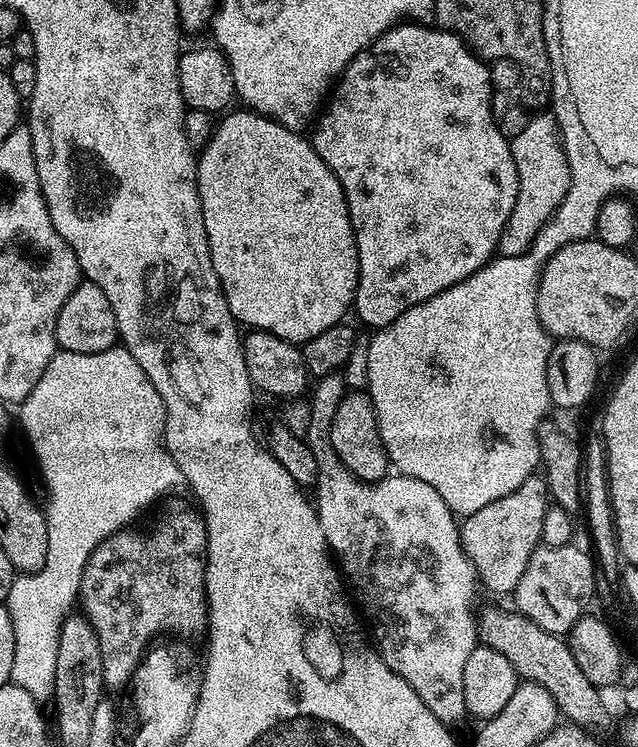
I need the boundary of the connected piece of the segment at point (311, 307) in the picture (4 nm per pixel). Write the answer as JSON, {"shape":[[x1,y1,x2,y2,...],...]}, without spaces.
{"shape":[[251,110,243,111,229,111,223,117,225,120,217,126,216,133,209,138,204,153,201,151,196,161,196,189,200,195,200,213,206,226,210,258,214,262,214,270,220,279,220,289,224,291,224,297,230,306,232,317,237,322,243,325,245,329,269,332,294,345,303,346,310,338,322,334,322,330,330,330,330,326,341,323,347,317,344,315,347,312,349,315,350,309,353,307,358,278,360,277,356,231,352,229,348,203,338,178,330,170,330,166,326,166,326,162,322,162,322,158,311,143,305,137,303,140,299,136,301,133,289,128,287,124,280,124,277,120,271,120,265,114]]}

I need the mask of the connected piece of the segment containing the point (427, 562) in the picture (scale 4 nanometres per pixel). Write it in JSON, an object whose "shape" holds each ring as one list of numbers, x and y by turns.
{"shape":[[340,374,319,377,310,392,310,397,312,396,312,409,308,412,308,434,306,434,306,441,310,450,313,451,314,459,317,463,317,480,314,485,316,500,314,496,314,507,316,516,320,519,322,534,326,538,329,549,338,557,338,568,342,573,343,579,349,585,352,583,354,587,360,588,356,592,357,598,360,599,360,604,364,607,365,614,370,619,376,620,372,624,373,637,371,636,371,639,374,641,376,651,380,653,380,659,386,662,386,666,390,666,390,670,394,670,394,674,398,674,415,690,418,698,422,698,422,702,426,702,426,706,430,710,430,714,434,714,434,718,438,718,443,724,456,726,460,719,465,719,468,716,466,698,462,694,462,670,466,666,466,658,470,658,472,651,478,647,478,612,472,609,476,604,476,588,478,589,476,567,472,565,470,558,464,553,464,548,460,544,460,524,457,517,446,506,446,502,442,502,442,494,438,494,438,490,434,490,434,486,430,486,426,482,418,482,418,478,410,478,409,476,401,476,399,474,389,474,384,477,382,486,373,486,359,480,350,470,346,470,346,466,340,461,334,446,330,442,332,419,334,414,338,414,338,406,345,394,344,377]]}

